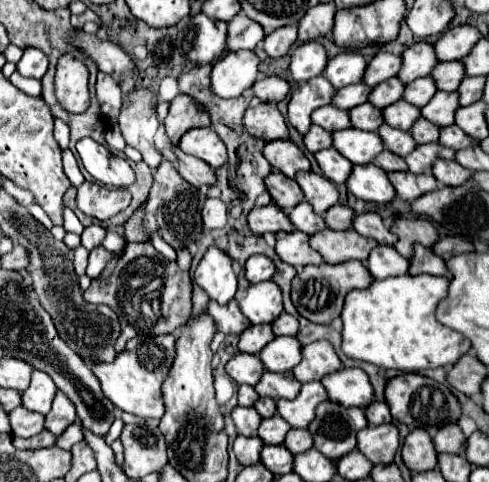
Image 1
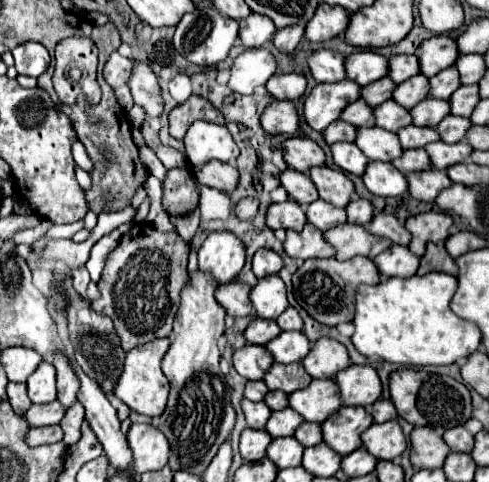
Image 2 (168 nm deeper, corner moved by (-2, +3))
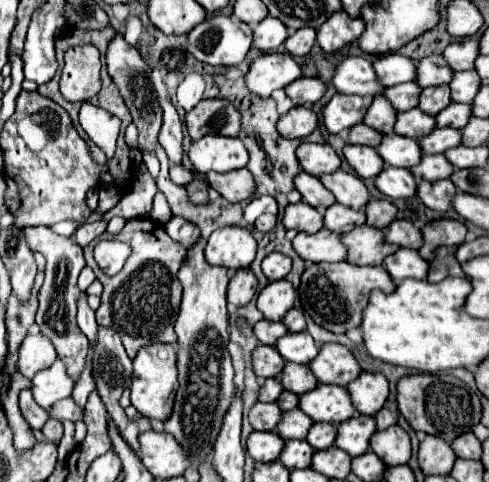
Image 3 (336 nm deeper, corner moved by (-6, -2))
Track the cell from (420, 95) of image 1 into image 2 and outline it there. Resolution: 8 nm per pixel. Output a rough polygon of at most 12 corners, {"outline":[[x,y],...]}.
{"outline":[[455,66],[431,78],[431,96],[449,100],[461,86]]}

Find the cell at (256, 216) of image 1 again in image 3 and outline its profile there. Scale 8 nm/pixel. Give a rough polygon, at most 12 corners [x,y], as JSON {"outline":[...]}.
{"outline":[[301,201],[287,205],[285,229],[317,233],[323,217]]}

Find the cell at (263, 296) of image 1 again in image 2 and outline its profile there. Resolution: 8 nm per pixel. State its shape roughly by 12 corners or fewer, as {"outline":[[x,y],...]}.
{"outline":[[277,274],[259,280],[251,302],[259,318],[277,318],[289,306]]}

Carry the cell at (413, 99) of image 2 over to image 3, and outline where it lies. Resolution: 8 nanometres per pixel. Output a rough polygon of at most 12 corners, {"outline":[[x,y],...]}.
{"outline":[[447,85],[425,87],[419,109],[437,115],[451,103]]}

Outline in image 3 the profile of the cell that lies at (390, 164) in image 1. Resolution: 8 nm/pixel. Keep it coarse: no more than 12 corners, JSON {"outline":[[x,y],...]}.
{"outline":[[423,155],[409,169],[417,181],[447,179],[455,167],[445,155]]}

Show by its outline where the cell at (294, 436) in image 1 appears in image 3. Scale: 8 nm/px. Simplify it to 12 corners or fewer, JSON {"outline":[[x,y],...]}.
{"outline":[[313,423],[307,443],[327,449],[335,443],[337,429],[331,423]]}

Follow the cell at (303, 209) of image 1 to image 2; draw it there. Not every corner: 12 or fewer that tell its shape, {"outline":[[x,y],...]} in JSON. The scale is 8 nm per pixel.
{"outline":[[323,200],[311,202],[307,220],[323,232],[347,222],[347,212]]}

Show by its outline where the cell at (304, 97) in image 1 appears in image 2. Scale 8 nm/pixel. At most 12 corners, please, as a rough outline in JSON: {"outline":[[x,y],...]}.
{"outline":[[351,80],[317,84],[305,100],[307,124],[323,132],[359,100]]}

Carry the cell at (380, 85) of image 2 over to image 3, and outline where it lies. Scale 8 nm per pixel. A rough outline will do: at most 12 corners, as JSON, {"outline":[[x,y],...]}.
{"outline":[[417,83],[387,87],[383,97],[395,111],[413,109],[419,97]]}

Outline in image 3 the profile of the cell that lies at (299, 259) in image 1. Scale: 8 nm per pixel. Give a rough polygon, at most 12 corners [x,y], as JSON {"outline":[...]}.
{"outline":[[329,229],[297,233],[293,249],[307,263],[343,261],[347,249]]}

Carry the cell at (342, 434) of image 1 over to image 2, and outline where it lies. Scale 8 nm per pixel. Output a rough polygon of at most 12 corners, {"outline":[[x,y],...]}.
{"outline":[[343,406],[321,424],[323,442],[347,456],[373,416]]}

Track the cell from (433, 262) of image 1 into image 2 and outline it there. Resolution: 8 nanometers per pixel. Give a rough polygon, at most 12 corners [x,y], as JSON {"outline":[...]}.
{"outline":[[427,244],[417,274],[433,270],[457,276],[457,266],[441,244]]}

